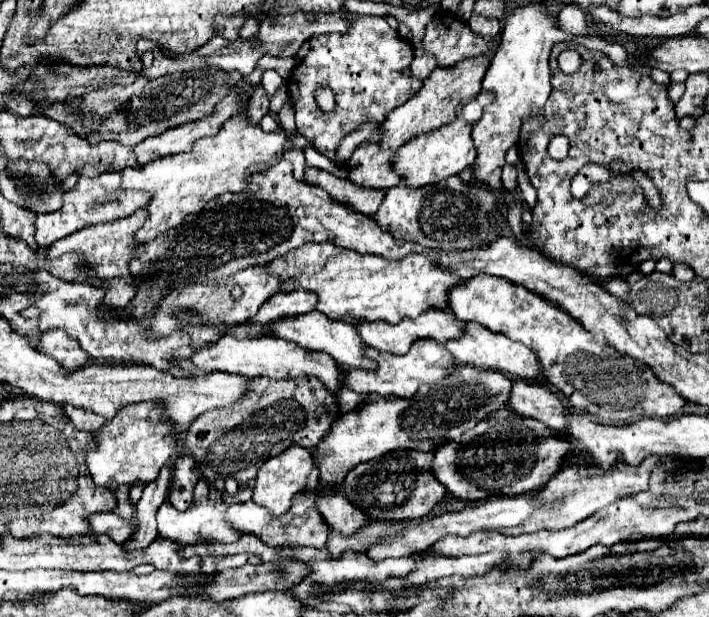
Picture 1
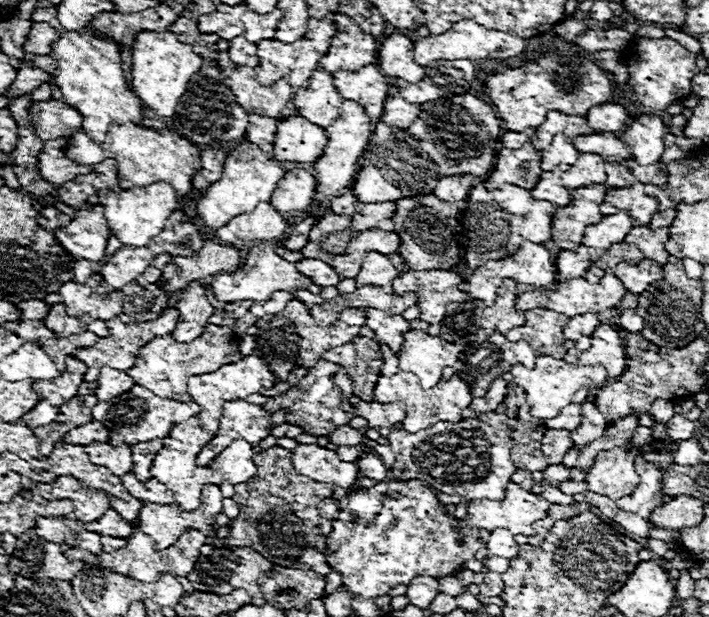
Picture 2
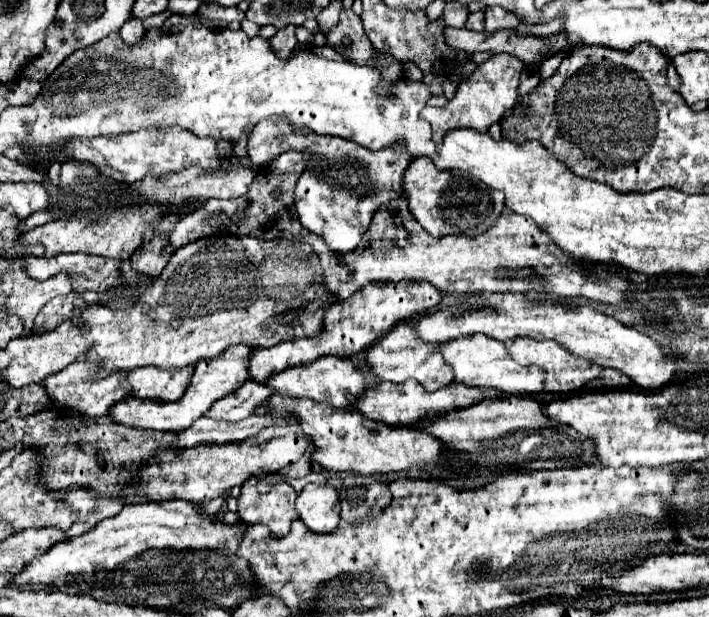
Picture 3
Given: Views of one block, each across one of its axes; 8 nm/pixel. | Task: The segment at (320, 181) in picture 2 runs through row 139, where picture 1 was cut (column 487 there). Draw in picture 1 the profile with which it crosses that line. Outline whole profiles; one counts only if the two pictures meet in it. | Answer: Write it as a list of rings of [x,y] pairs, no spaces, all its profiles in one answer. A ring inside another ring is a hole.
[[[468,322],[466,326],[468,326],[468,330],[464,332],[464,338],[460,338],[460,342],[446,344],[448,350],[452,352],[452,356],[456,356],[460,364],[472,364],[472,366],[486,368],[486,370],[500,370],[500,374],[518,376],[518,378],[532,378],[540,372],[540,362],[528,346],[524,346],[520,342],[512,342],[508,336],[496,334],[496,332],[480,326],[478,322]]]

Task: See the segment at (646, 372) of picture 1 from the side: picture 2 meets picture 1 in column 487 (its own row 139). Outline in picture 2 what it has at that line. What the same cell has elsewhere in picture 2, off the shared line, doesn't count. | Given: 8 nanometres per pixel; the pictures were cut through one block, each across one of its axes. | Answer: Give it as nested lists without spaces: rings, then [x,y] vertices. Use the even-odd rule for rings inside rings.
[[[288,116],[278,122],[274,158],[290,162],[314,162],[328,144],[326,130],[302,116]]]

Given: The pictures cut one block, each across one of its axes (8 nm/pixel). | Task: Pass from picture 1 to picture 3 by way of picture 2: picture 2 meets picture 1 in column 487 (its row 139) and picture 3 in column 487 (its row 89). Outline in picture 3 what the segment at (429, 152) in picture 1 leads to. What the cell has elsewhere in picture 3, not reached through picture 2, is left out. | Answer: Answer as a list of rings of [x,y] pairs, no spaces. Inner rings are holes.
[[[492,54],[458,86],[454,98],[446,106],[442,108],[426,106],[420,116],[432,124],[432,140],[440,144],[444,134],[452,128],[474,128],[478,132],[486,132],[490,124],[498,122],[508,110],[514,108],[522,68],[524,64],[510,54]]]

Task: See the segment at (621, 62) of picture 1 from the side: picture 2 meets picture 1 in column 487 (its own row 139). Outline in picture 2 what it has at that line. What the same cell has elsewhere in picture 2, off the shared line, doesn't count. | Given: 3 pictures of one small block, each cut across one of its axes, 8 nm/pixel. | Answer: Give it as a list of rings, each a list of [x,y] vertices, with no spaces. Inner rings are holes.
[[[120,124],[110,128],[104,144],[94,144],[84,132],[78,132],[78,136],[70,136],[68,156],[74,158],[78,164],[98,164],[106,158],[114,158],[118,162],[118,182],[122,188],[166,182],[176,190],[178,198],[192,192],[194,188],[192,176],[202,170],[200,150],[196,144],[188,142],[186,138],[170,130],[158,134],[152,128],[144,128],[136,124]]]

